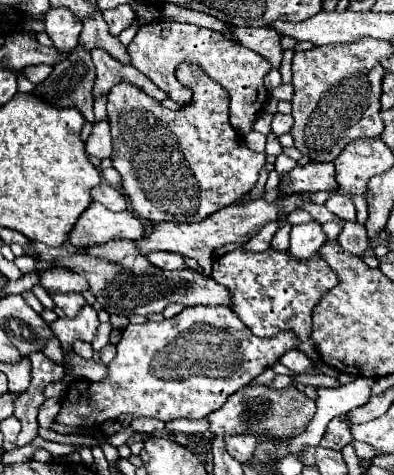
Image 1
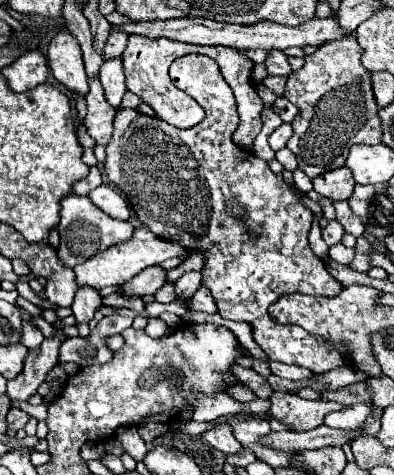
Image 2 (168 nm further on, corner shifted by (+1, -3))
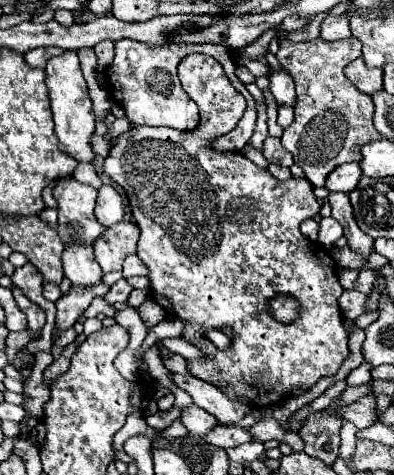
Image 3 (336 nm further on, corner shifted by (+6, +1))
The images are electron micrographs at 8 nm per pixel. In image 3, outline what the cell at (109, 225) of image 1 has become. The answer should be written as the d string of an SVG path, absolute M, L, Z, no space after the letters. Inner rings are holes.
M74 178L60 180L54 188L54 198L58 202L56 232L66 248L74 242L94 244L94 240L98 240L102 232L106 232L106 226L98 224L92 212L96 194L96 188Z

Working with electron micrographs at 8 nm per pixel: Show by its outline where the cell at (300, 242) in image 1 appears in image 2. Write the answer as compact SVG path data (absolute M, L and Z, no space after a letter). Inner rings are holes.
M329 220L329 224L323 228L323 240L327 242L327 246L335 246L341 242L345 230L337 220Z

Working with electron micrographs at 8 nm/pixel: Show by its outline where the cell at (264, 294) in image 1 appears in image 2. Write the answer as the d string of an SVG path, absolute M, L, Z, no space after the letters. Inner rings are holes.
M187 54L175 60L169 69L172 82L195 99L205 112L205 120L189 130L179 130L159 122L155 116L143 116L137 110L117 108L115 128L111 144L107 144L105 174L131 202L137 218L155 236L175 242L187 252L203 252L203 278L201 284L209 288L217 310L223 318L235 322L247 322L253 332L253 340L269 356L269 360L295 364L323 374L347 364L347 358L331 346L323 346L319 336L309 334L301 326L283 326L271 320L267 308L285 294L319 294L335 296L343 286L327 272L325 262L309 248L307 234L313 224L313 212L299 200L299 194L281 174L273 174L269 164L255 154L249 154L235 146L231 140L237 124L237 102L233 90L223 80L219 66L213 58L201 54Z

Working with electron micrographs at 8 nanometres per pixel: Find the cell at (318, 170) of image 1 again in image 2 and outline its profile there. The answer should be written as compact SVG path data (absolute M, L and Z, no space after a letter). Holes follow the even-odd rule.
M343 166L343 168L331 170L329 174L321 174L319 178L315 178L313 186L315 186L315 192L331 200L349 200L355 188L355 180L353 180L351 170Z

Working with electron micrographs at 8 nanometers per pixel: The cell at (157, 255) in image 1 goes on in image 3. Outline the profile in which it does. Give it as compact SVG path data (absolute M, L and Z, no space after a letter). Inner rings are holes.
M120 278L120 280L110 288L110 292L106 294L106 302L108 302L108 304L124 302L124 300L130 296L130 292L132 292L132 286L128 284L128 280L126 280L126 278Z

